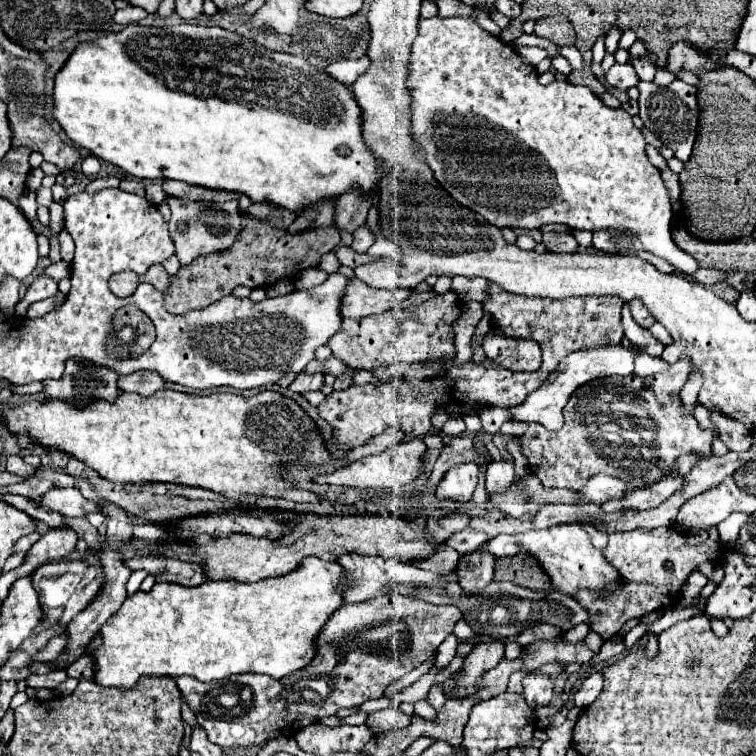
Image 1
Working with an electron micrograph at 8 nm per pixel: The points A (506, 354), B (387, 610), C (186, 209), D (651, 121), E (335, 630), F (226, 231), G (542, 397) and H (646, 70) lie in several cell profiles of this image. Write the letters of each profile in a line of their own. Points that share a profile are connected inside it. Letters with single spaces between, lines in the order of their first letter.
A
B E
C F
D
G
H

